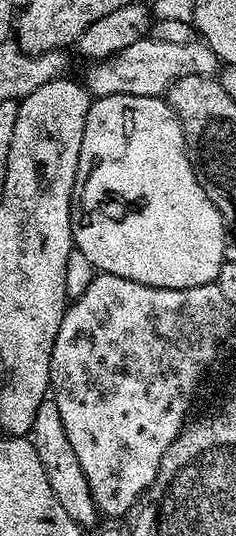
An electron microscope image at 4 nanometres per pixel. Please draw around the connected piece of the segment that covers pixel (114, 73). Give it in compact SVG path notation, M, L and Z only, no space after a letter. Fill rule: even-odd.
M145 37L126 45L117 55L91 64L82 83L93 96L133 95L134 97L160 97L167 92L174 81L191 75L212 77L217 74L218 60L207 43L197 41L186 45L169 45L167 41L158 41ZM217 66L217 67L216 67Z

